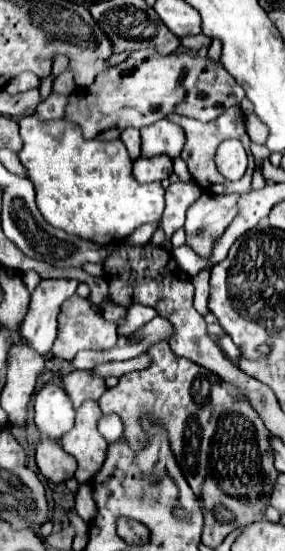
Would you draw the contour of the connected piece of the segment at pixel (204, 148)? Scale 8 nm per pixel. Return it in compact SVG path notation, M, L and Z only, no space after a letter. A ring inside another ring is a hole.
M231 107L227 109L221 117L217 117L215 121L209 121L209 123L201 123L201 121L195 121L195 119L187 119L187 117L179 117L179 115L169 115L167 117L169 121L177 123L183 127L185 131L185 147L181 151L181 157L183 161L187 163L189 167L189 173L193 177L193 181L203 189L203 191L211 191L209 187L213 185L225 185L227 179L217 171L217 165L215 165L215 151L219 147L221 141L225 139L239 139L243 143L245 149L249 149L249 137L245 133L245 123L243 123L243 113L239 107Z

